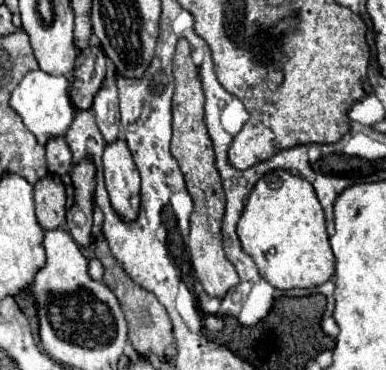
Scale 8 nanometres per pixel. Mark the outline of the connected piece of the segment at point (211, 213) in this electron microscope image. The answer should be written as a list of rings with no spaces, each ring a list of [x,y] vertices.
[[[179,39],[177,51],[173,57],[173,77],[175,77],[175,93],[173,93],[173,139],[171,139],[171,155],[179,163],[187,191],[193,199],[193,213],[191,213],[191,233],[189,233],[189,255],[193,271],[201,281],[205,293],[209,297],[223,299],[229,289],[239,283],[237,271],[233,263],[225,257],[223,241],[221,241],[221,219],[225,211],[225,193],[221,187],[219,173],[215,169],[215,155],[213,143],[209,139],[205,121],[203,121],[203,105],[205,95],[201,89],[201,79],[197,67],[191,61],[191,45],[187,39]]]

